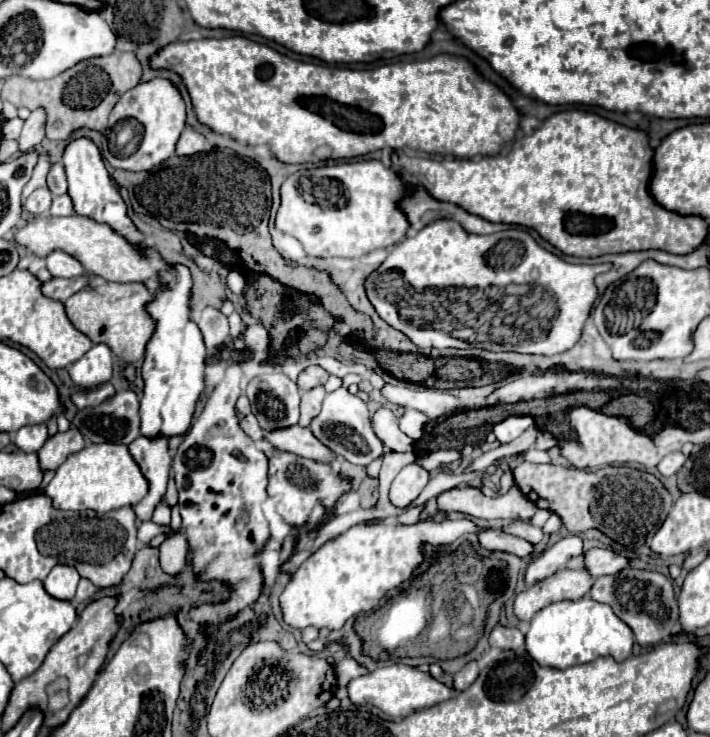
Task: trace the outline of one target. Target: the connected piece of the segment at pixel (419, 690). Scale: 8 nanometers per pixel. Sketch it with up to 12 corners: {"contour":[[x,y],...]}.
{"contour":[[381,666],[347,684],[353,704],[405,718],[457,694],[427,672]]}

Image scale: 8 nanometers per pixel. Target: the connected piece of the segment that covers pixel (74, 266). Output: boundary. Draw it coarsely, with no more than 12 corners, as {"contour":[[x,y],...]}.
{"contour":[[49,254],[49,272],[59,278],[85,274],[69,254]]}

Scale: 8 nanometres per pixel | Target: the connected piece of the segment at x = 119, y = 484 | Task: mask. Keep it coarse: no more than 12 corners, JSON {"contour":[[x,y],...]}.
{"contour":[[89,444],[43,490],[57,510],[135,506],[147,480],[125,446]]}

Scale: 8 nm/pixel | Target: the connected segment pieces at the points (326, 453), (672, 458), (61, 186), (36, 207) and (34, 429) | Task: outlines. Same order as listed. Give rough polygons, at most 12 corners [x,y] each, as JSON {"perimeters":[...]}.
{"perimeters":[[[309,428],[267,434],[277,450],[317,462],[331,462],[335,454]],[[671,452],[657,464],[661,476],[673,476],[687,458]],[[51,166],[47,188],[55,196],[67,194],[65,170]],[[37,188],[25,202],[31,214],[45,214],[53,194]],[[25,426],[13,444],[21,452],[37,452],[47,440],[47,426]]]}

